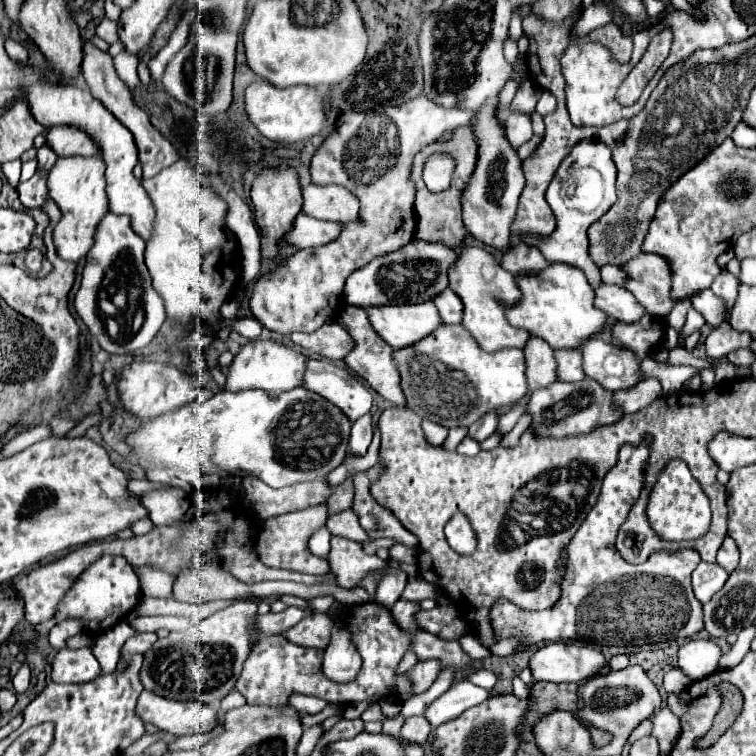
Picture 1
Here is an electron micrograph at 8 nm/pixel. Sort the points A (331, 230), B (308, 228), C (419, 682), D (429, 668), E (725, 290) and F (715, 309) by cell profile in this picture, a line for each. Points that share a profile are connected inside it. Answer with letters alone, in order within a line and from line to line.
A B
C D
E
F

